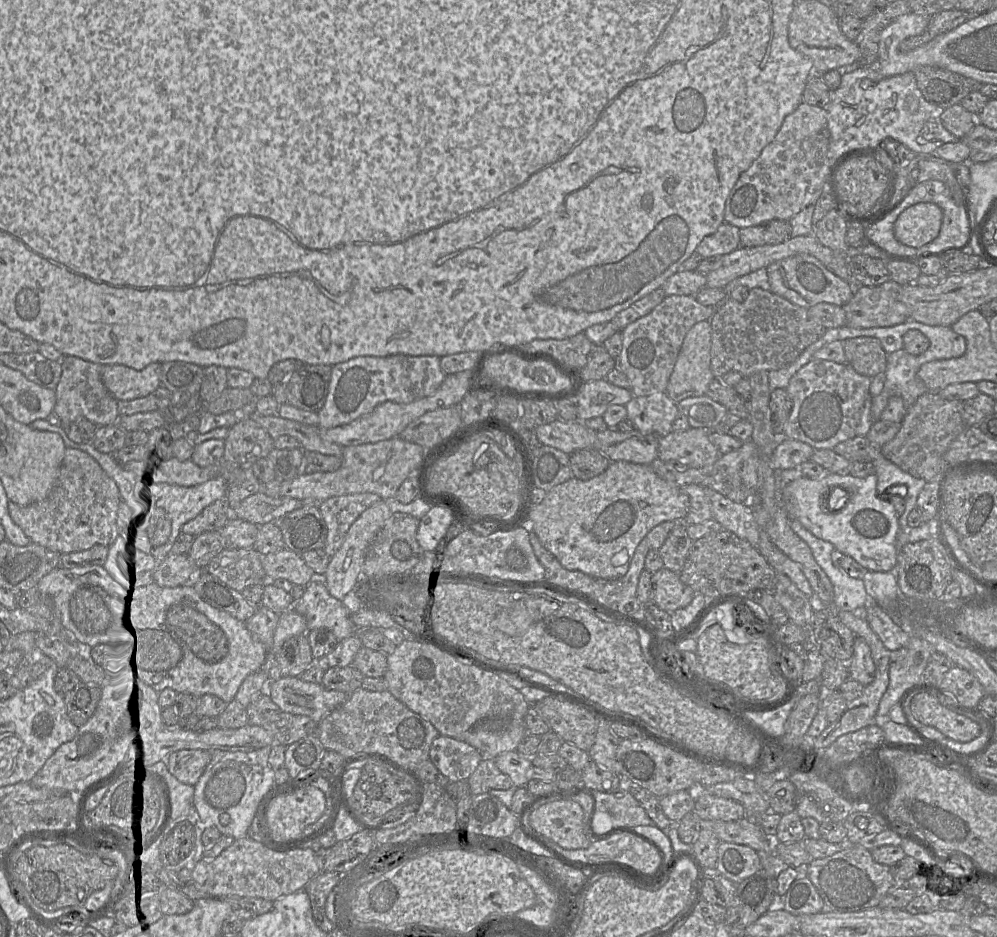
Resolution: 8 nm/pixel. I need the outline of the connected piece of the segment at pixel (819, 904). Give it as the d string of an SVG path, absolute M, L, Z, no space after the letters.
M808 864L796 868L798 878L787 893L779 898L779 906L792 915L816 914L823 911L824 902L808 878Z

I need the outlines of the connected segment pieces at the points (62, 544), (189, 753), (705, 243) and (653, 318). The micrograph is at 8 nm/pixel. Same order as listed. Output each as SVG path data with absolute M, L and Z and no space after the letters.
M67 448L58 478L48 496L27 506L11 501L8 511L13 522L31 542L60 554L88 550L95 545L109 546L116 540L120 493L114 482L87 453Z
M200 749L179 750L168 756L169 772L180 782L194 786L210 762L211 752Z
M723 222L717 231L706 236L696 248L703 258L726 255L740 247L740 229Z
M667 295L651 312L621 330L622 349L617 367L628 377L633 396L648 396L666 391L685 335L694 324L710 320L715 311L715 307L700 304L693 295Z

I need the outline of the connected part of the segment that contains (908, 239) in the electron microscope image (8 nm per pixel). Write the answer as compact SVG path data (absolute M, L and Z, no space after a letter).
M931 202L916 203L901 212L894 223L895 238L903 245L920 248L933 241L942 224L942 209Z

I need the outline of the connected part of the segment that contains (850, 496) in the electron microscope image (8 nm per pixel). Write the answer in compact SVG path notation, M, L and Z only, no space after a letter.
M827 473L822 478L797 478L782 487L790 519L797 519L814 536L830 542L835 549L852 557L869 571L888 572L896 566L896 539L899 532L899 516L888 496L880 496L876 490L877 476L875 473L864 478L857 478L847 473Z

